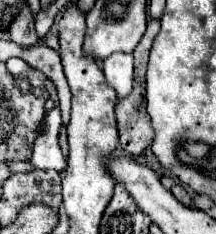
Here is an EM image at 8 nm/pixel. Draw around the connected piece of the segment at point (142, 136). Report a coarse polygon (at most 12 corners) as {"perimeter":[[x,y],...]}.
{"perimeter":[[159,19],[133,51],[135,77],[129,97],[115,107],[119,147],[141,155],[153,141],[145,103],[145,73]]}

